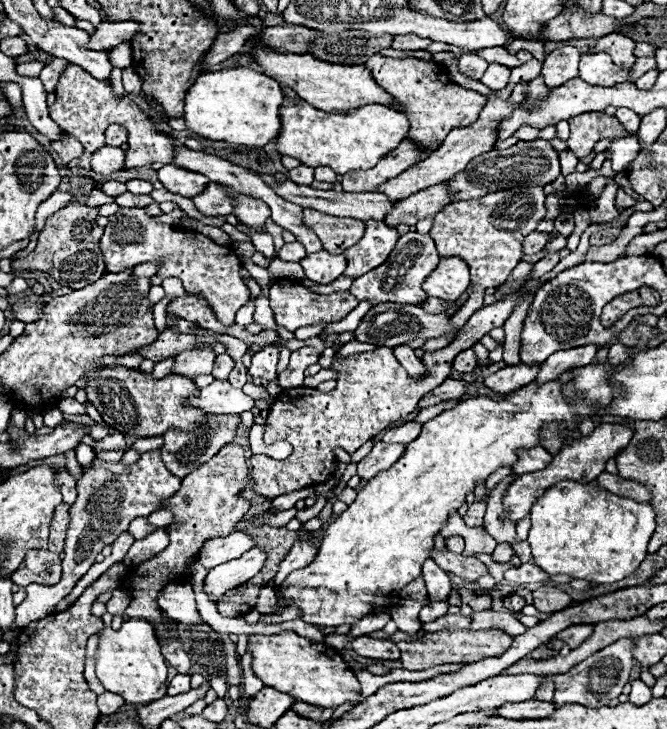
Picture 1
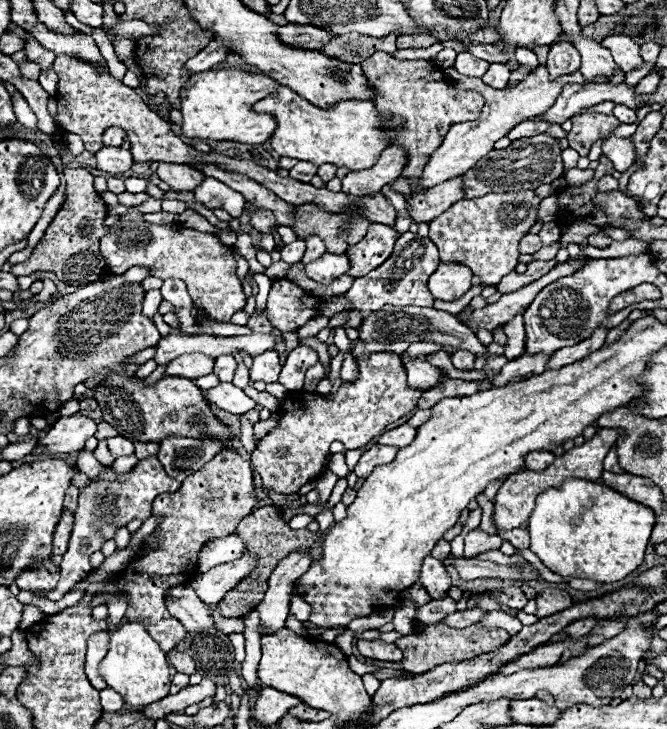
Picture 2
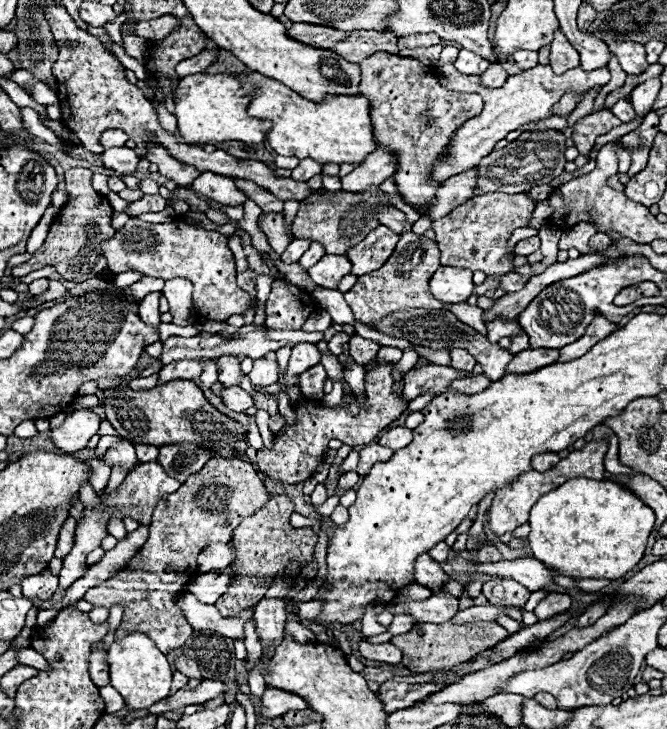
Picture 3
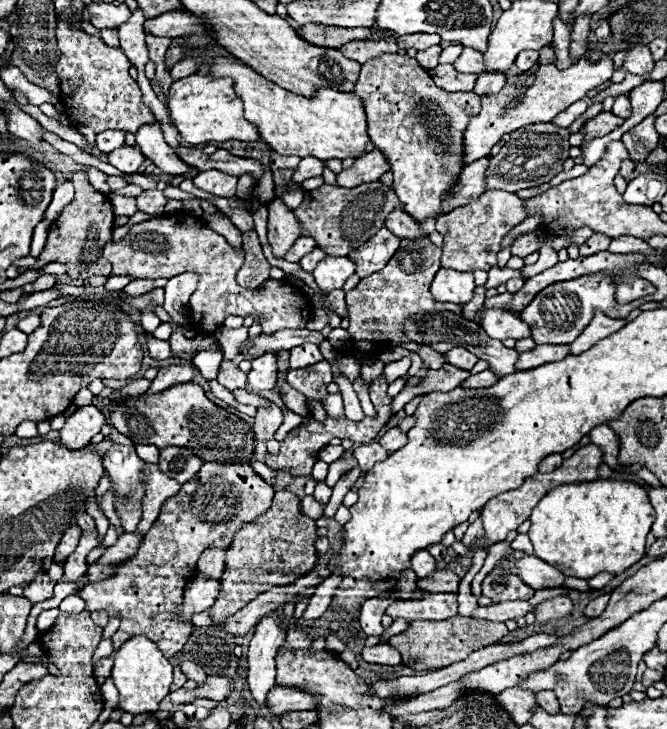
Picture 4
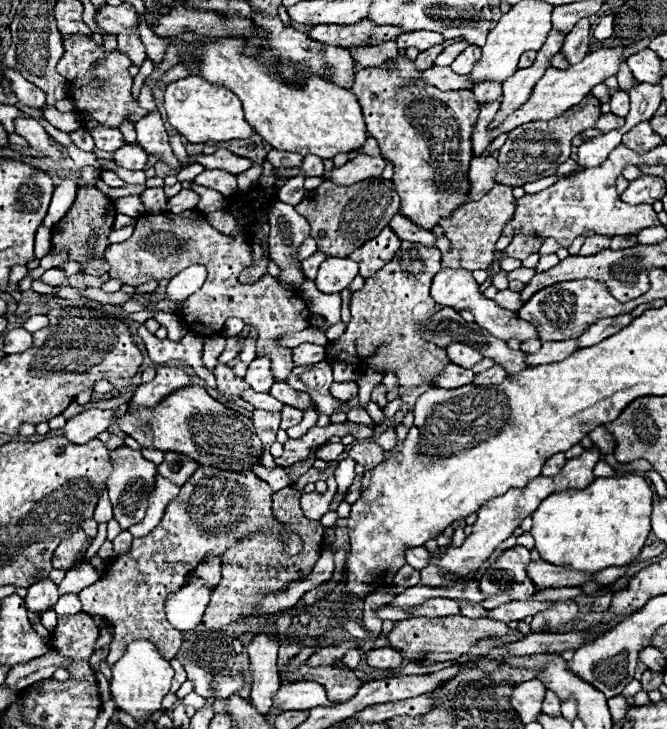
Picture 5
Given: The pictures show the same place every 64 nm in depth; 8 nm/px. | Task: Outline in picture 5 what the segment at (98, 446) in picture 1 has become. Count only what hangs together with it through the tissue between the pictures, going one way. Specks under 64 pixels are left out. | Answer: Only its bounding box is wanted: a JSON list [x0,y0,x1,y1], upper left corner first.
[108,446,156,530]

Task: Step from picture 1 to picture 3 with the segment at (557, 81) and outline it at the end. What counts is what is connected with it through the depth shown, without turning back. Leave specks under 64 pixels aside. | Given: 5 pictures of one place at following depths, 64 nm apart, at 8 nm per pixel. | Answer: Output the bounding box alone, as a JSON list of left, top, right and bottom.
[550,30,580,72]

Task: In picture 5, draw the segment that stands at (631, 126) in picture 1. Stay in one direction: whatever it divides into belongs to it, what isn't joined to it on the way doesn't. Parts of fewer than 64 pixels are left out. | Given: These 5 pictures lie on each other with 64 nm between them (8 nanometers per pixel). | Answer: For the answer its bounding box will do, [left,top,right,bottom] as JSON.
[610,92,628,116]

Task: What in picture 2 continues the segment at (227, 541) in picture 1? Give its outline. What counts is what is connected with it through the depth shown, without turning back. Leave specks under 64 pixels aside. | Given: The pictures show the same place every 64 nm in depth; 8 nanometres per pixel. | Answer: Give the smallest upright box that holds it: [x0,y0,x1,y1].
[198,534,246,572]

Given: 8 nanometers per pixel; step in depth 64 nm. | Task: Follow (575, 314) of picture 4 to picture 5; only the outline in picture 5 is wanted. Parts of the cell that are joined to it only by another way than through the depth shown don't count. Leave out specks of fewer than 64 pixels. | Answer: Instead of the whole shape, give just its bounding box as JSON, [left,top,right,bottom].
[518,278,644,342]

